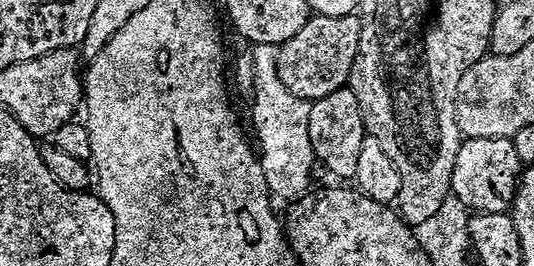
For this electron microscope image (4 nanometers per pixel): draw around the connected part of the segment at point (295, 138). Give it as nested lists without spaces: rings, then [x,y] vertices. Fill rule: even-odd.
[[[271,44],[252,45],[251,61],[254,68],[253,128],[257,131],[259,159],[263,166],[263,178],[270,193],[284,202],[292,202],[310,191],[309,171],[315,161],[311,150],[311,138],[307,134],[307,118],[310,101],[295,98],[283,82],[279,82],[277,48]]]

